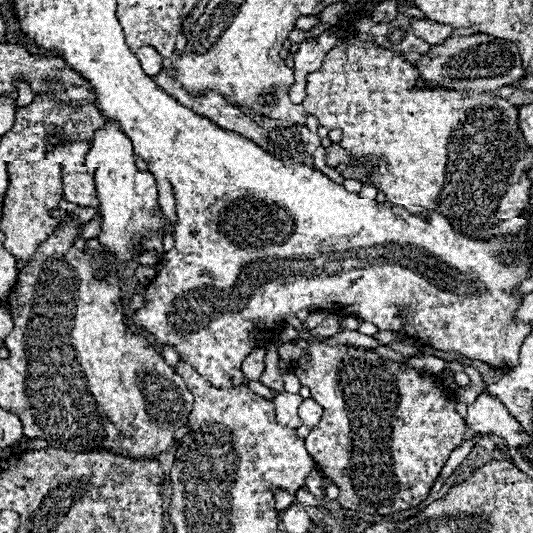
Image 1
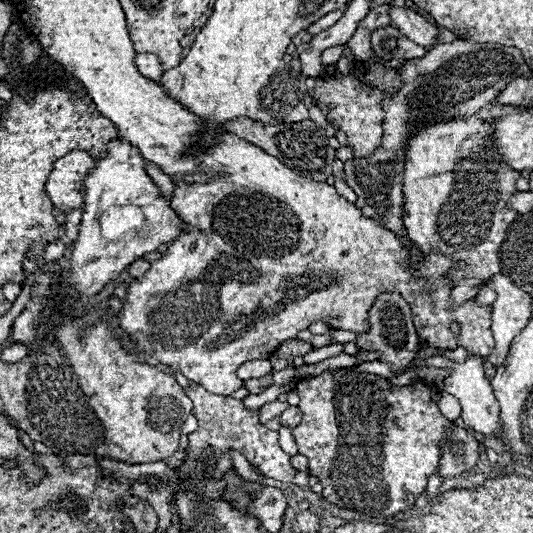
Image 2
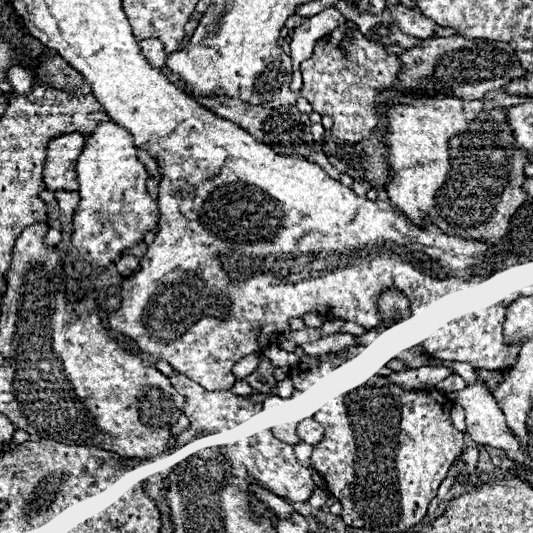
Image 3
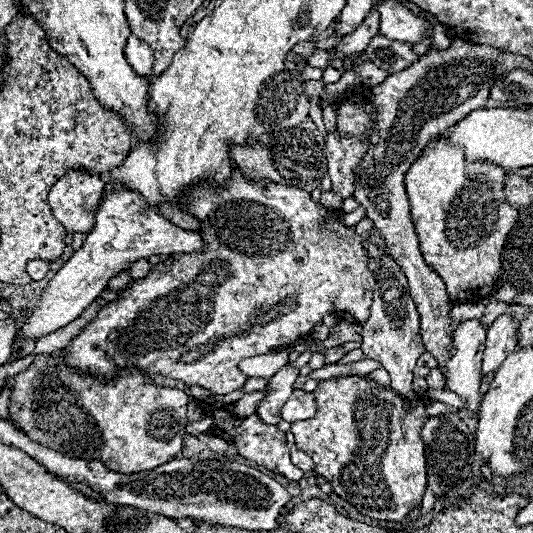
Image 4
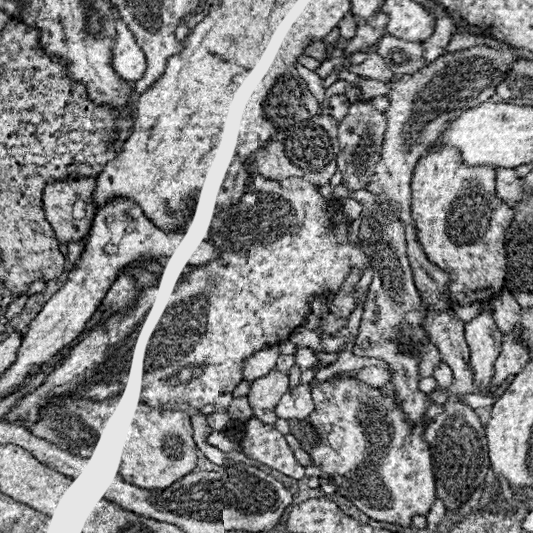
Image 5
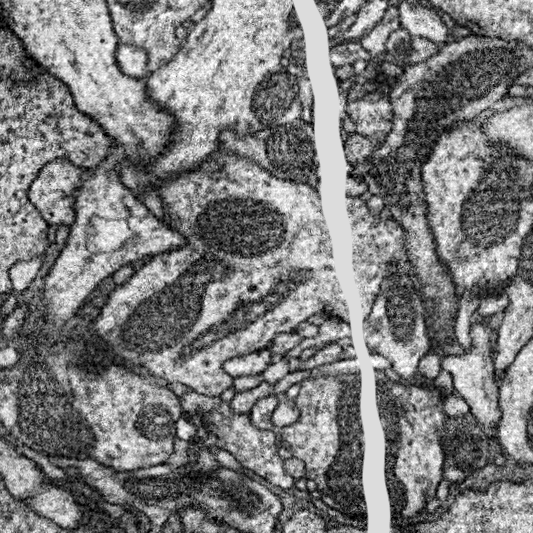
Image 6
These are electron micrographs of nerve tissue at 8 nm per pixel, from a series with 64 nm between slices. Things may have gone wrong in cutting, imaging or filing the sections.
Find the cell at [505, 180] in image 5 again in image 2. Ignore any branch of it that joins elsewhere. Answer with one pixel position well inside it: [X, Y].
[523, 202]

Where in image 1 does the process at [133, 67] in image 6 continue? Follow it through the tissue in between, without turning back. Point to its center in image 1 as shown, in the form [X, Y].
[152, 62]

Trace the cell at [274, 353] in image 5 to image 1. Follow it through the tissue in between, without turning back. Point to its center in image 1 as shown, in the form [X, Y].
[253, 366]

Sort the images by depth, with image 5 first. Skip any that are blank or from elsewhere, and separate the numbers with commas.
5, 4, 6, 2, 3, 1

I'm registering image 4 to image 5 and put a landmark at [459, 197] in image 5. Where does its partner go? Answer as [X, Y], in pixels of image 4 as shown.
[460, 203]

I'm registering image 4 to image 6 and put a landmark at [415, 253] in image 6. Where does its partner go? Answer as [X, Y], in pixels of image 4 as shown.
[403, 256]

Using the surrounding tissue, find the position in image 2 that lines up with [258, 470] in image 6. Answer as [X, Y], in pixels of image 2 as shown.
[260, 466]

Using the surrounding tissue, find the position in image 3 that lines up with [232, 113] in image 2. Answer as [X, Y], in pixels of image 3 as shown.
[227, 101]

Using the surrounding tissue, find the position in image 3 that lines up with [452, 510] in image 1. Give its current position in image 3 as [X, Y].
[450, 524]

